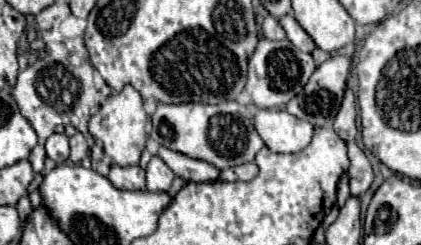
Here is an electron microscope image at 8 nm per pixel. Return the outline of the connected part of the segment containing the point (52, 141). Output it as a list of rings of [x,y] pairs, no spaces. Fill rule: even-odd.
[[[52,134],[46,140],[46,154],[52,158],[56,164],[64,164],[68,160],[70,148],[68,148],[68,136],[66,134]]]

